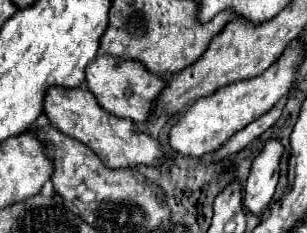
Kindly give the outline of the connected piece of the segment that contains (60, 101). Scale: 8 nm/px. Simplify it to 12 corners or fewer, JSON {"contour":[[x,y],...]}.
{"contour":[[49,88],[43,112],[109,168],[163,160],[155,138],[99,108],[91,92]]}

